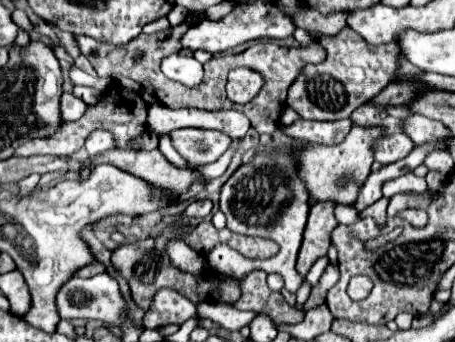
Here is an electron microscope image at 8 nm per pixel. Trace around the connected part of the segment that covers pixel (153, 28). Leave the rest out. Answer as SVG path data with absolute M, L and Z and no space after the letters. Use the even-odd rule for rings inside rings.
M166 16L160 17L143 26L142 31L146 34L166 31L170 28L170 23Z

